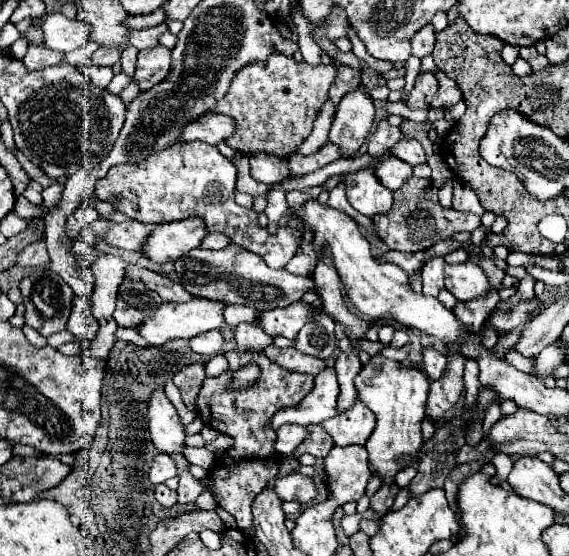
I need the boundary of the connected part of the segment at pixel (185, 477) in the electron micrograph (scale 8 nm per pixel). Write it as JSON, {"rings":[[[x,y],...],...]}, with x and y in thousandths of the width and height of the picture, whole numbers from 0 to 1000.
{"rings":[[[304,820],[311,827],[311,838],[315,838],[315,878],[311,878],[311,888],[315,888],[315,906],[329,906],[329,903],[339,903],[350,885],[353,885],[353,867],[343,863],[332,849],[329,849],[329,827],[322,820]]]}

